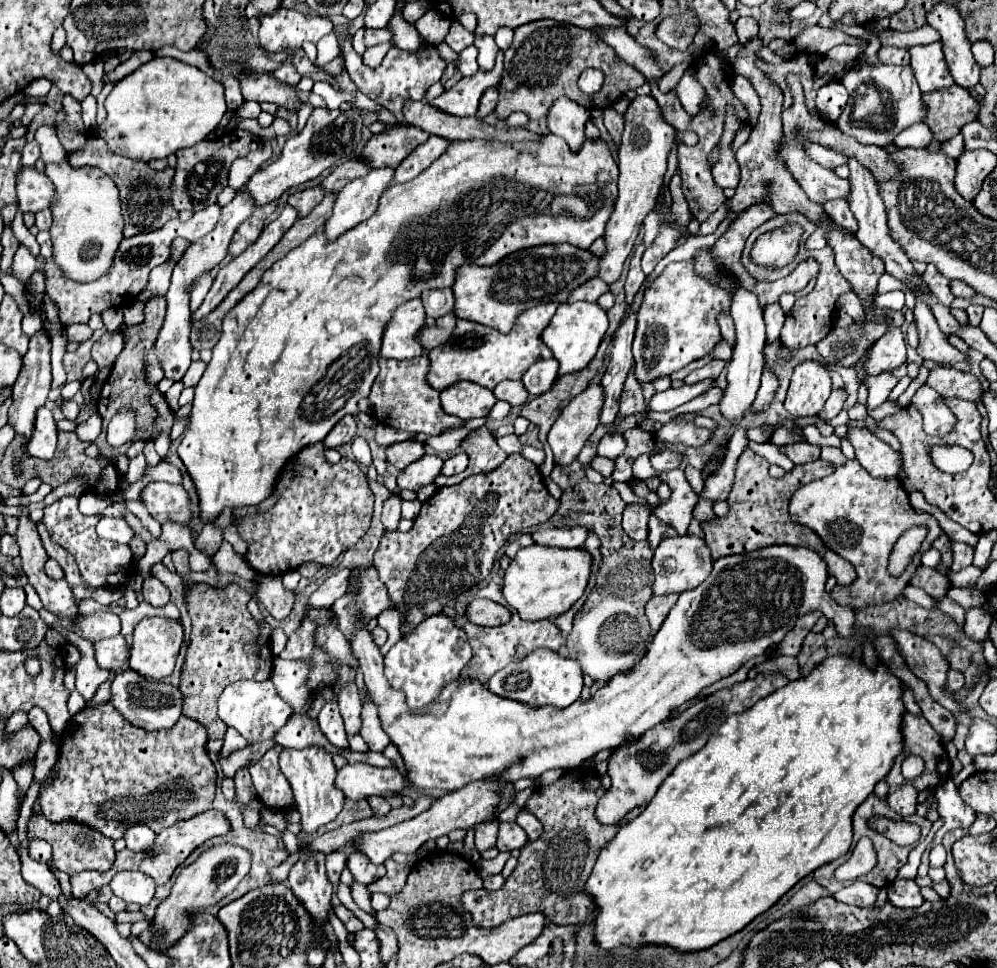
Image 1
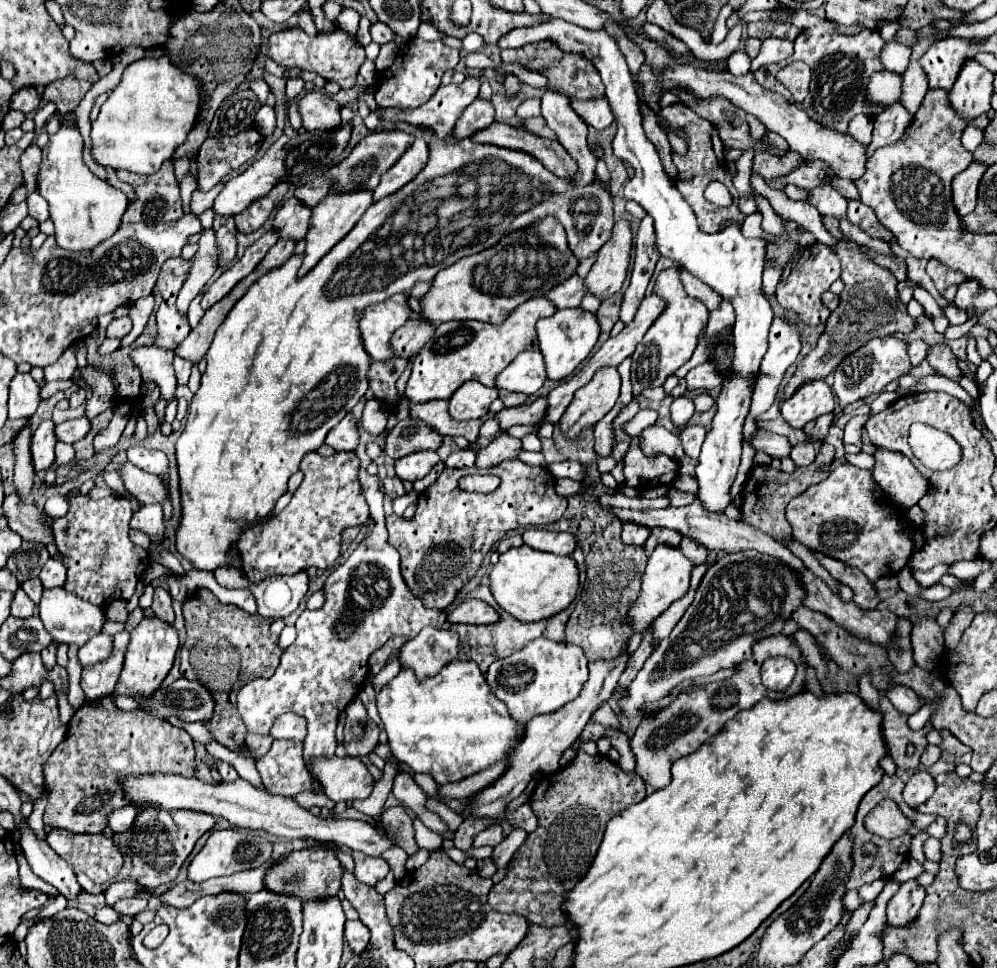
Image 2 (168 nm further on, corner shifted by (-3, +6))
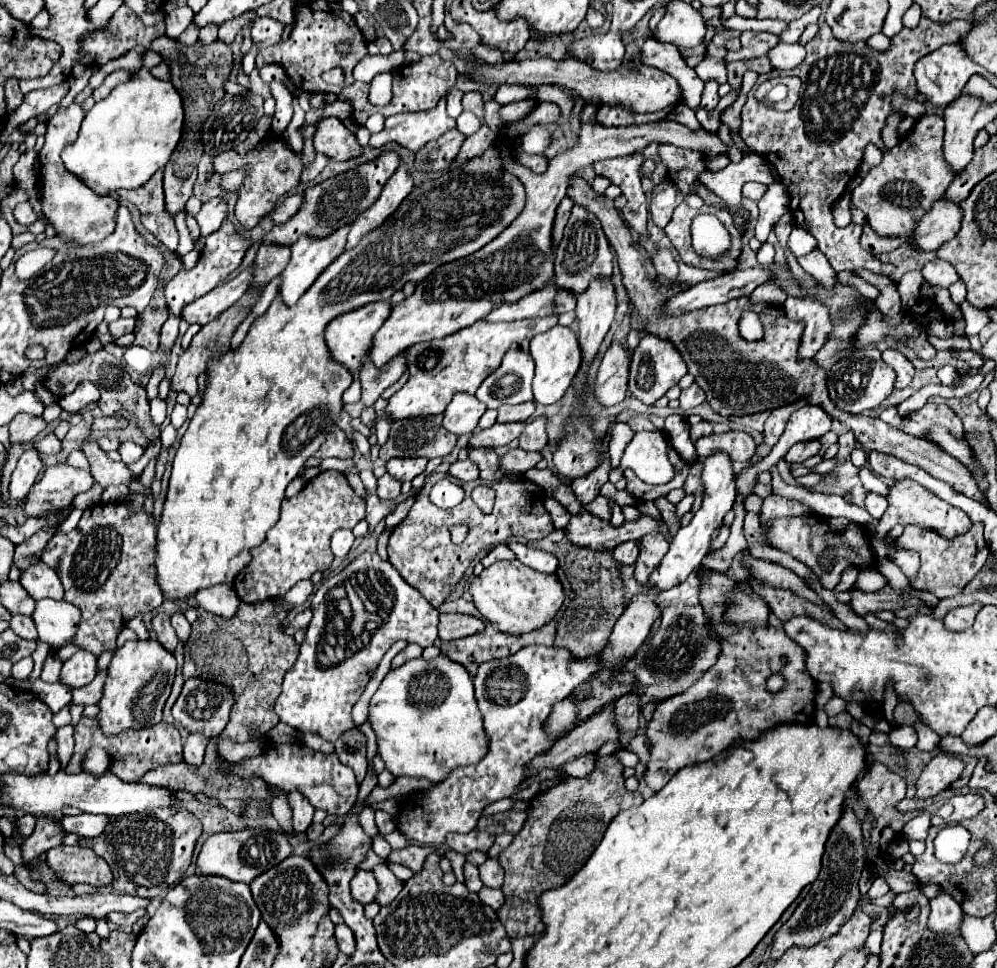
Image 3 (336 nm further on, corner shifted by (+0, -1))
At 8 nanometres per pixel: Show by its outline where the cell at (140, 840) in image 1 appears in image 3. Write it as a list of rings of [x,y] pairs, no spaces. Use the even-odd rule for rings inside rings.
[[[80,813],[76,817],[62,817],[62,827],[68,833],[78,833],[86,837],[102,835],[104,827],[110,823],[110,817],[94,815],[94,813]]]

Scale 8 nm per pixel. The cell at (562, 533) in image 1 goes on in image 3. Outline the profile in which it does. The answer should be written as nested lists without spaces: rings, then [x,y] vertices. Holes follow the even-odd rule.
[[[510,541],[508,547],[516,553],[516,559],[522,561],[524,565],[536,569],[536,571],[542,571],[542,573],[554,573],[556,567],[558,567],[558,559],[552,555],[552,553],[546,553],[542,549],[534,549],[532,545],[524,545],[524,543],[518,543],[518,541]]]

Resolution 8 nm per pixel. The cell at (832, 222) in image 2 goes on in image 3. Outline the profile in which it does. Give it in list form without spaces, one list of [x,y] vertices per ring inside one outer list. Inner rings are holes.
[[[928,17],[920,19],[920,25],[914,29],[904,27],[892,41],[892,47],[884,53],[874,51],[868,43],[844,43],[838,41],[836,37],[832,37],[832,29],[822,21],[820,23],[820,31],[816,33],[816,37],[806,43],[806,59],[802,61],[802,65],[798,65],[796,69],[790,70],[774,70],[771,73],[758,76],[755,86],[747,94],[746,103],[742,109],[742,127],[740,127],[740,137],[746,141],[748,147],[752,147],[758,155],[762,155],[764,159],[768,159],[768,163],[778,171],[782,183],[786,185],[792,201],[790,201],[790,209],[794,215],[794,221],[798,227],[806,229],[808,233],[812,233],[818,241],[818,249],[828,257],[830,265],[836,271],[854,271],[854,269],[868,269],[874,273],[884,273],[884,275],[892,275],[896,271],[896,265],[892,263],[882,263],[880,259],[876,259],[874,255],[870,255],[866,249],[862,249],[860,245],[860,233],[862,227],[836,227],[834,219],[832,219],[832,205],[834,201],[844,193],[846,183],[854,177],[856,167],[862,161],[862,151],[868,143],[878,145],[884,151],[882,145],[882,137],[880,131],[884,127],[884,121],[888,117],[890,111],[894,111],[890,107],[890,97],[892,91],[900,91],[908,97],[914,97],[916,93],[916,81],[912,75],[914,63],[932,53],[934,49],[938,49],[944,43],[956,43],[962,37],[966,37],[966,33],[972,29],[970,21],[948,21],[938,25],[936,21],[930,21]],[[779,76],[797,76],[802,79],[802,89],[800,89],[800,99],[796,103],[796,107],[792,111],[780,113],[776,109],[770,109],[765,103],[759,103],[754,93],[764,80],[771,77]]]

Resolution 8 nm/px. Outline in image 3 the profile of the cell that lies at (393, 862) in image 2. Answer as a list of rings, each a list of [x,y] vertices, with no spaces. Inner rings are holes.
[[[378,863],[374,867],[374,875],[376,875],[376,881],[380,885],[380,891],[376,895],[376,901],[380,905],[386,905],[386,903],[394,901],[396,895],[402,891],[402,881],[396,879],[396,875],[390,871],[390,867],[386,863]]]

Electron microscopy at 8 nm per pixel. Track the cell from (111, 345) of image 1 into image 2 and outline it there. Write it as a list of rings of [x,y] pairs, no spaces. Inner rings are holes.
[[[123,316],[123,318],[115,318],[109,328],[107,328],[107,338],[123,338],[131,332],[131,318]]]

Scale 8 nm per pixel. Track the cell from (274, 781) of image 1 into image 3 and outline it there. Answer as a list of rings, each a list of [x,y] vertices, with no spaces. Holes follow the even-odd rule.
[[[294,791],[294,793],[288,793],[288,799],[290,799],[290,807],[294,811],[294,817],[292,817],[292,823],[294,823],[294,829],[296,831],[306,831],[312,823],[312,815],[314,815],[314,807],[310,805],[310,801],[306,801],[306,797],[302,797],[302,793]]]

